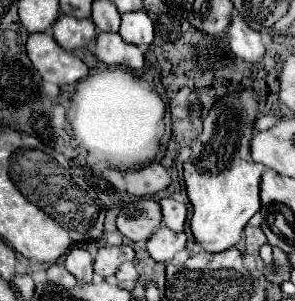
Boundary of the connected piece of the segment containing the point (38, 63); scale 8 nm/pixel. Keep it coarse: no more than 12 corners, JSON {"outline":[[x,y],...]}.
{"outline":[[48,32],[32,34],[26,52],[40,76],[58,86],[90,72]]}

